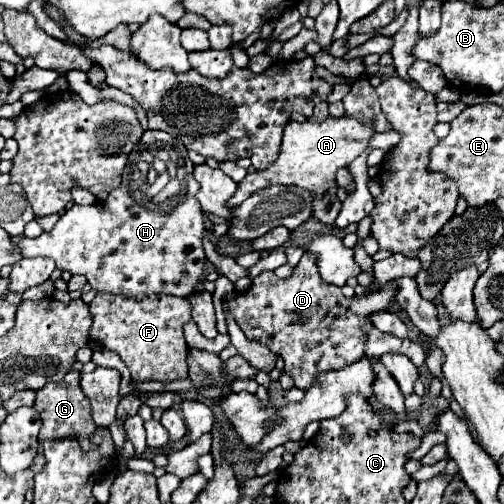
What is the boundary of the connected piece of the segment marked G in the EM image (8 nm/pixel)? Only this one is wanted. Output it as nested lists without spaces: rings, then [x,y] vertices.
[[[70,370],[62,382],[46,384],[46,388],[36,392],[34,408],[42,416],[42,428],[40,428],[40,440],[56,440],[56,438],[78,438],[82,444],[82,450],[90,450],[88,436],[94,432],[96,424],[92,422],[90,414],[90,402],[86,402],[86,396],[82,396],[80,388],[80,374]]]

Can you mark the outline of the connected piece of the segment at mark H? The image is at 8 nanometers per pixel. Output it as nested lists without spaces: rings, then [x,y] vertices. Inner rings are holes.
[[[146,130],[128,156],[122,184],[108,194],[106,202],[94,202],[90,206],[74,204],[60,216],[50,232],[42,232],[34,240],[24,238],[18,248],[26,258],[52,258],[56,268],[68,270],[72,274],[84,274],[88,284],[98,292],[122,294],[130,298],[140,294],[190,296],[196,292],[206,266],[202,248],[204,214],[196,200],[198,188],[200,186],[194,180],[194,164],[190,162],[184,144],[174,140],[168,132]]]

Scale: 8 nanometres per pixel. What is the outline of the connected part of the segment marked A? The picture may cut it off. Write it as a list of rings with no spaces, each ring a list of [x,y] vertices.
[[[346,114],[340,118],[328,116],[322,122],[304,122],[304,124],[290,122],[290,124],[286,124],[286,130],[284,130],[278,160],[262,172],[246,174],[246,178],[238,184],[238,190],[230,198],[228,204],[230,204],[230,208],[236,208],[252,192],[266,188],[266,186],[272,186],[272,184],[296,184],[296,186],[308,188],[316,194],[312,216],[316,220],[320,220],[322,224],[334,224],[334,220],[342,208],[342,202],[336,196],[336,190],[338,190],[336,172],[342,166],[348,166],[362,152],[366,152],[374,134],[376,134],[374,120],[364,122],[364,120],[358,120],[354,116],[346,116]]]

